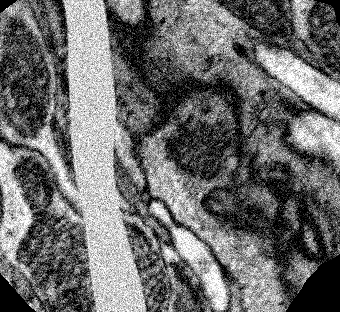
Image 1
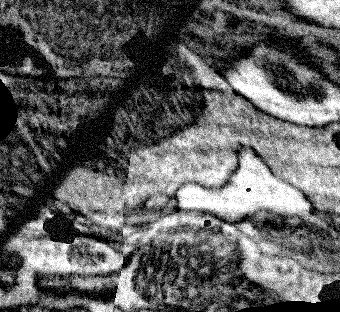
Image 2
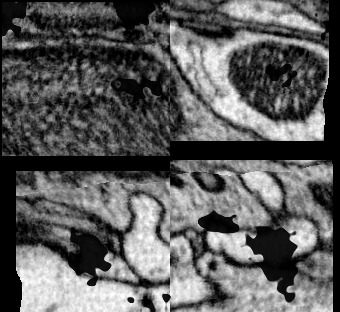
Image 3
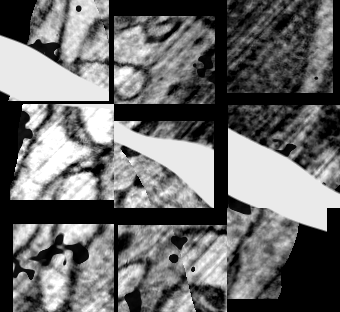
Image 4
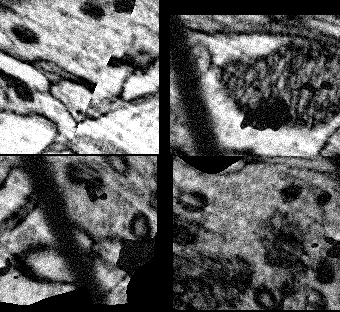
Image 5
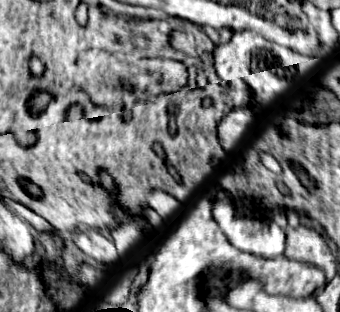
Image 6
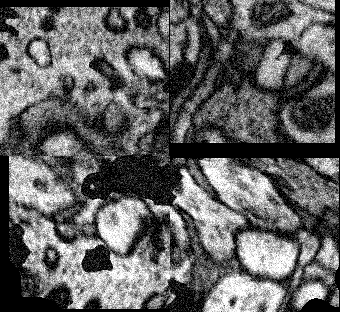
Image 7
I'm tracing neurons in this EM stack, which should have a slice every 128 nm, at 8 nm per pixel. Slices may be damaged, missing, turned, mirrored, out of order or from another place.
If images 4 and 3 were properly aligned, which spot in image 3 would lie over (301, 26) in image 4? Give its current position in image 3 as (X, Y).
(45, 55)

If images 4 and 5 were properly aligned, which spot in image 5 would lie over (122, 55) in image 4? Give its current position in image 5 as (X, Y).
(95, 63)

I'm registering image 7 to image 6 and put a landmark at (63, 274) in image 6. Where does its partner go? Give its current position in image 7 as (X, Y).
(43, 260)

